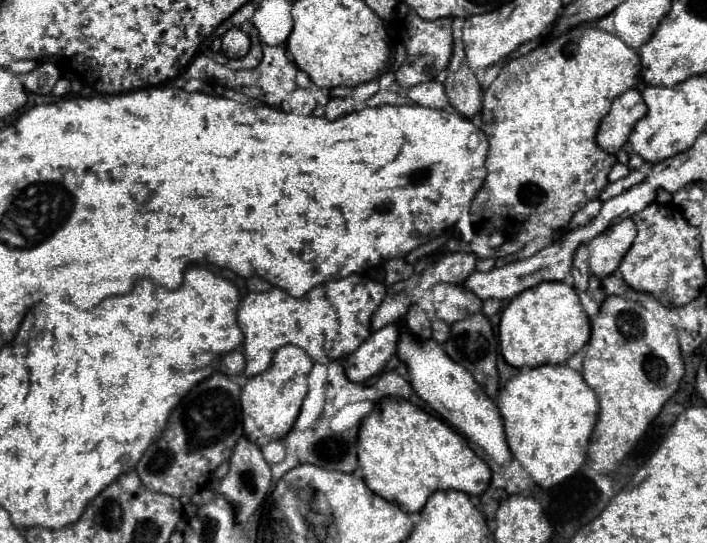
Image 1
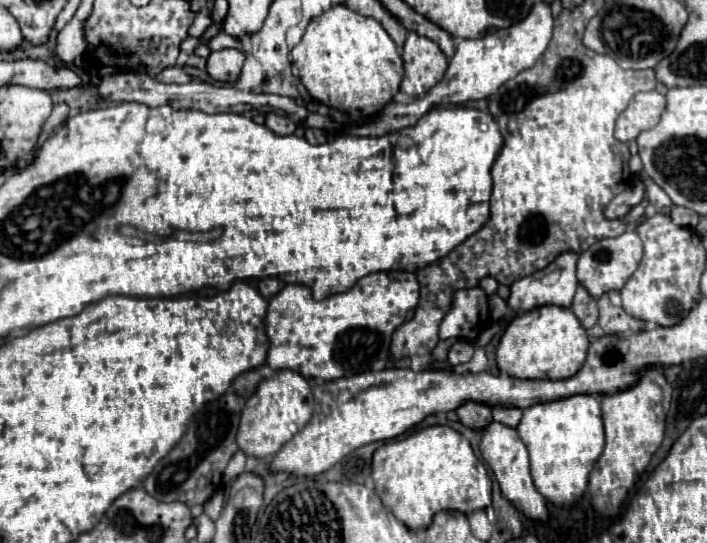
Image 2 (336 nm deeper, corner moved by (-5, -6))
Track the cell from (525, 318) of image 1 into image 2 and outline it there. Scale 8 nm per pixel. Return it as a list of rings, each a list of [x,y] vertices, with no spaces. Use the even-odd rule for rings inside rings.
[[[546,305],[516,317],[506,327],[496,349],[496,363],[502,373],[514,375],[516,379],[568,379],[570,375],[576,375],[576,371],[582,367],[586,359],[586,351],[588,351],[588,335],[586,329],[576,319],[576,315],[570,309]]]

